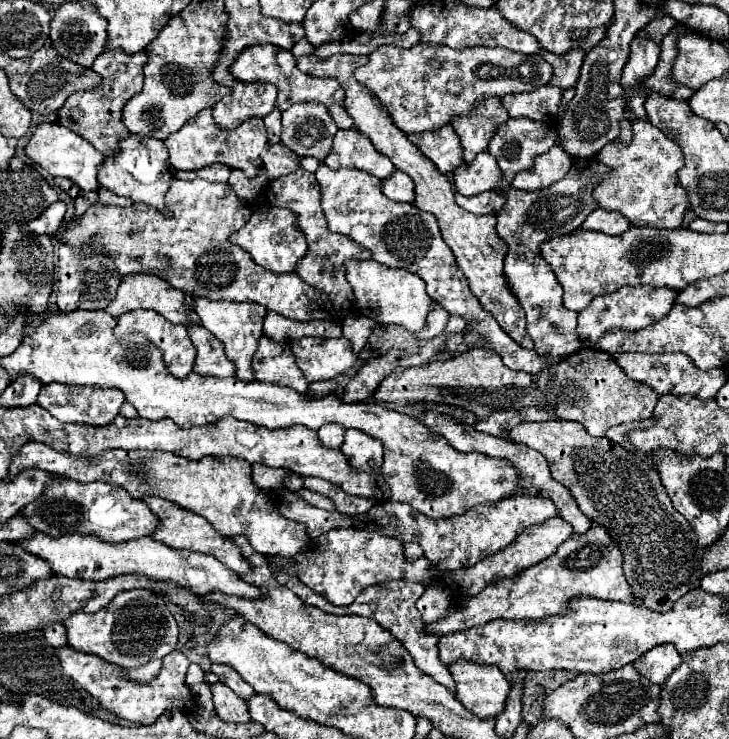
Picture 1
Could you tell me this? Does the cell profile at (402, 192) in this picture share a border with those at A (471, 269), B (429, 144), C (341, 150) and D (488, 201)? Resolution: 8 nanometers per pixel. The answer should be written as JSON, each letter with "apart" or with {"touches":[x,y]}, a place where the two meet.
{"A":{"touches":[410,180]},"B":"apart","C":{"touches":[389,176]},"D":"apart"}

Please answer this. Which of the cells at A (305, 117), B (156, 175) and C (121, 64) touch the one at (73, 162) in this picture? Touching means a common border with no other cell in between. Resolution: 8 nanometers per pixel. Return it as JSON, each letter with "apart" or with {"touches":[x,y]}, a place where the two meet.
{"A":"apart","B":{"touches":[97,172]},"C":{"touches":[81,137]}}

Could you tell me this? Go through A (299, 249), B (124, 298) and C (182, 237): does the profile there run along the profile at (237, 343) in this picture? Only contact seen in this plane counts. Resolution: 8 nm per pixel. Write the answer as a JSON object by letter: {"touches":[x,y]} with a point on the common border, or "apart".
{"A":"apart","B":{"touches":[197,315]},"C":{"touches":[233,301]}}

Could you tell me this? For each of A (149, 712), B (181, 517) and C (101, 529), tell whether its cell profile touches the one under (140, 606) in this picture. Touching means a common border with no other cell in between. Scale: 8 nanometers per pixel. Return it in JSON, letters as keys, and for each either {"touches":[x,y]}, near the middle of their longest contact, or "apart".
{"A":{"touches":[95,654]},"B":"apart","C":"apart"}

